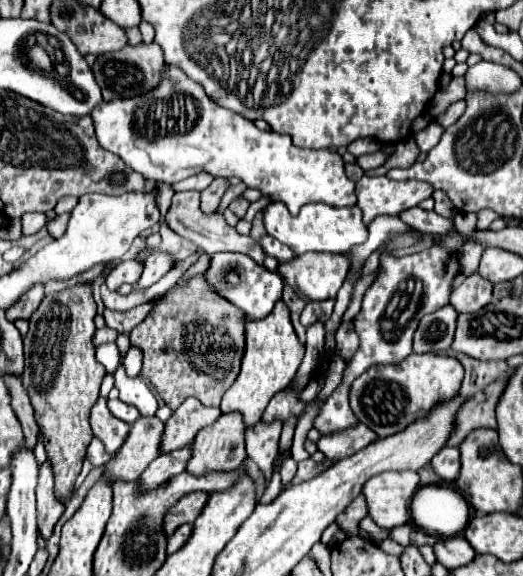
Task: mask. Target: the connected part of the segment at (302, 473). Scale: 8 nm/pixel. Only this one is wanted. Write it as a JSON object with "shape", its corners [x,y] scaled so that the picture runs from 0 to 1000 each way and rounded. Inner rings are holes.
{"shape":[[[583,797],[576,804],[568,804],[568,825],[564,825],[564,839],[579,839],[598,832],[602,825],[610,825],[614,818],[621,818],[625,811],[633,811],[633,804],[618,800],[618,807],[602,807],[595,797]]]}

